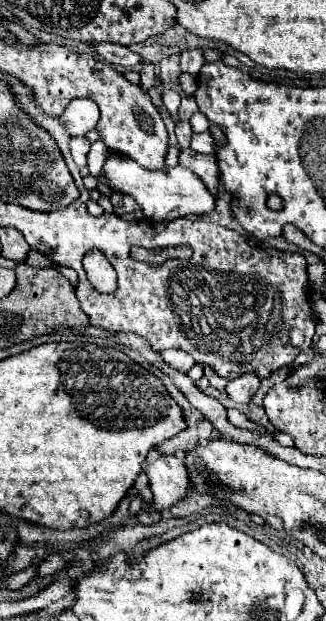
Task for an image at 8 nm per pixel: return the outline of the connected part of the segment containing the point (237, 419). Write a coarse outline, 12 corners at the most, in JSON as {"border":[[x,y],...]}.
{"border":[[227,409],[229,421],[237,427],[266,434],[263,426],[248,420],[237,409]]}

